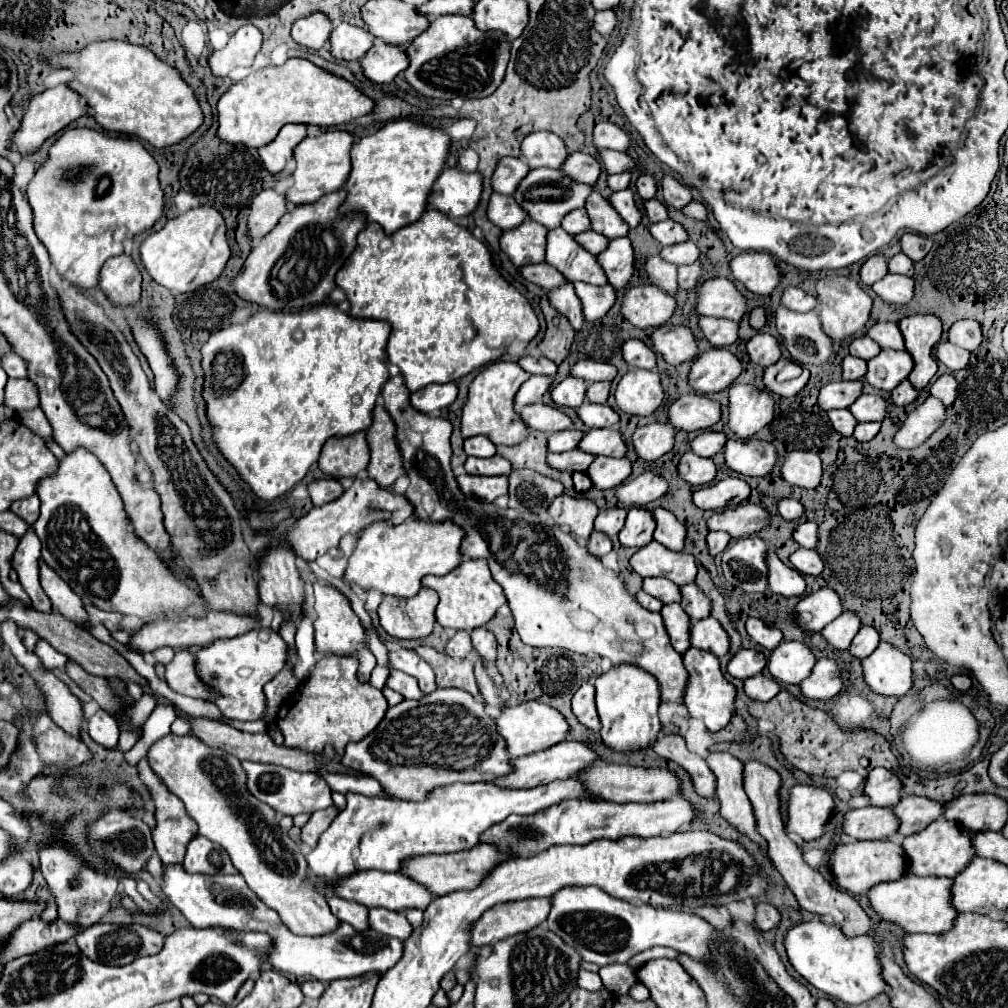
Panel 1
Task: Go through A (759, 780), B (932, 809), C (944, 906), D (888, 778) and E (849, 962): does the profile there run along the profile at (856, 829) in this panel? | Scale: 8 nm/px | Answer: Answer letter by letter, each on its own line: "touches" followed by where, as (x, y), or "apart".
A: apart
B: touches (899, 821)
C: apart
D: touches (881, 806)
E: apart

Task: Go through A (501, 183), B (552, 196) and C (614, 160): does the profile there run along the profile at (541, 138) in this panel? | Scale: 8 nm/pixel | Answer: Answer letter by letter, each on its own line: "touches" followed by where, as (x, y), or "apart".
A: touches (525, 161)
B: touches (546, 167)
C: apart

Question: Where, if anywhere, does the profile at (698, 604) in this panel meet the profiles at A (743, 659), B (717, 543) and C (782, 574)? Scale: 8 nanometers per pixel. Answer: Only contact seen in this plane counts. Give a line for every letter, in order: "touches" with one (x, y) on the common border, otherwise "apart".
A: apart
B: apart
C: apart

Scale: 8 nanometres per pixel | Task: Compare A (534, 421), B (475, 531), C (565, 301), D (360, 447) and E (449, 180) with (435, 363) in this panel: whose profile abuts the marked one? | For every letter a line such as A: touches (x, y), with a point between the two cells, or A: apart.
A: apart
B: touches (405, 383)
C: apart
D: apart
E: touches (444, 213)

